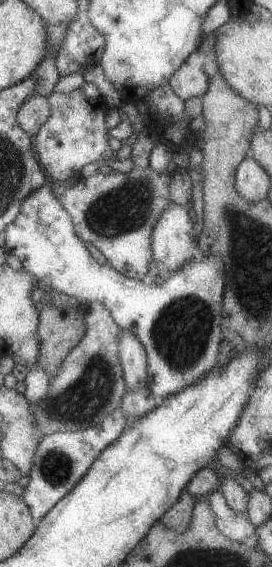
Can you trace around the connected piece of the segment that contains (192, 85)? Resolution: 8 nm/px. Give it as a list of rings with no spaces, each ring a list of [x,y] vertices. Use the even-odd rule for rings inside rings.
[[[183,61],[169,78],[168,85],[181,100],[187,100],[203,96],[207,92],[208,78],[202,68]]]

